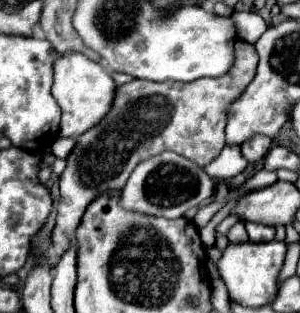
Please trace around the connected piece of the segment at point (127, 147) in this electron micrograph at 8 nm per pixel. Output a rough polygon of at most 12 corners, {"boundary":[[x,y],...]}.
{"boundary":[[236,43],[220,79],[116,87],[58,179],[56,249],[100,193],[174,151],[206,167],[254,79]]}

